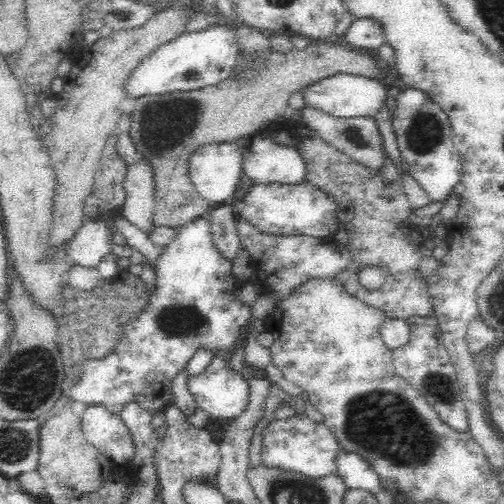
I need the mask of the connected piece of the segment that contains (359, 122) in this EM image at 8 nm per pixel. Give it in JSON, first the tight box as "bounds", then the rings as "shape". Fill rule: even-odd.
{"bounds":[303,107,388,173],"shape":[[[310,107],[303,108],[303,118],[305,126],[310,127],[330,145],[342,151],[346,156],[358,162],[371,172],[386,173],[388,155],[382,145],[382,136],[376,126],[374,115],[372,116],[348,116],[348,118],[336,118],[326,113],[314,110]]]}

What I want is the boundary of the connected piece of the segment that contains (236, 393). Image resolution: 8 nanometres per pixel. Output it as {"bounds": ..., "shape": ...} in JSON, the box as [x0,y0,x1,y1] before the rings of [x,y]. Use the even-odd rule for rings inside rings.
{"bounds":[187,356,250,423],"shape":[[[215,356],[203,375],[198,375],[196,378],[190,377],[187,381],[198,406],[210,414],[211,418],[220,420],[222,423],[238,419],[248,406],[250,398],[248,380],[228,366],[227,358]]]}

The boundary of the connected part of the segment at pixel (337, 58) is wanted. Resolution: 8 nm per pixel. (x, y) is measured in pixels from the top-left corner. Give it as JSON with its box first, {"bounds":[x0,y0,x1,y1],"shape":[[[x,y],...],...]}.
{"bounds":[131,36,397,227],"shape":[[[331,36],[324,39],[309,39],[308,44],[303,50],[290,48],[288,52],[272,50],[270,45],[262,52],[241,52],[236,58],[232,72],[228,78],[195,91],[177,92],[158,96],[143,96],[140,100],[136,99],[134,110],[131,113],[131,134],[132,140],[136,145],[138,156],[149,158],[154,165],[154,185],[155,185],[155,206],[153,219],[155,226],[179,227],[189,223],[195,218],[206,218],[208,208],[212,204],[202,199],[198,195],[193,183],[187,176],[186,160],[190,152],[196,146],[202,144],[212,144],[214,142],[233,142],[240,136],[248,136],[250,132],[258,130],[266,122],[277,120],[279,115],[290,112],[287,106],[287,99],[298,88],[304,84],[310,84],[314,80],[320,80],[327,76],[334,76],[340,73],[354,73],[358,76],[366,76],[372,80],[384,83],[384,80],[392,78],[397,68],[395,64],[387,63],[378,58],[375,51],[358,49],[347,44],[343,38]]]}

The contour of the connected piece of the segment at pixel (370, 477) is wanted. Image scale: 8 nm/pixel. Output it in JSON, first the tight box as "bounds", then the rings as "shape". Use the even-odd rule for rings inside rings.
{"bounds":[336,450,382,493],"shape":[[[343,450],[336,460],[336,465],[338,474],[345,478],[350,489],[364,488],[376,493],[376,490],[382,487],[380,475],[362,455]]]}

